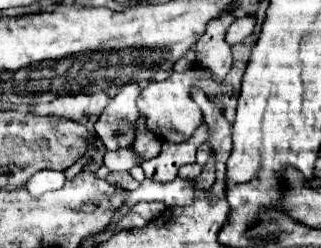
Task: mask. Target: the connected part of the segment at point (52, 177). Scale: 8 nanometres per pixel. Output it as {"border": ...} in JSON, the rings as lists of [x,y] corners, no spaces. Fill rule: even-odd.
{"border":[[[42,171],[42,173],[36,173],[26,189],[32,193],[32,195],[42,195],[46,191],[54,191],[54,189],[60,189],[64,185],[64,173],[58,173],[58,171]]]}

